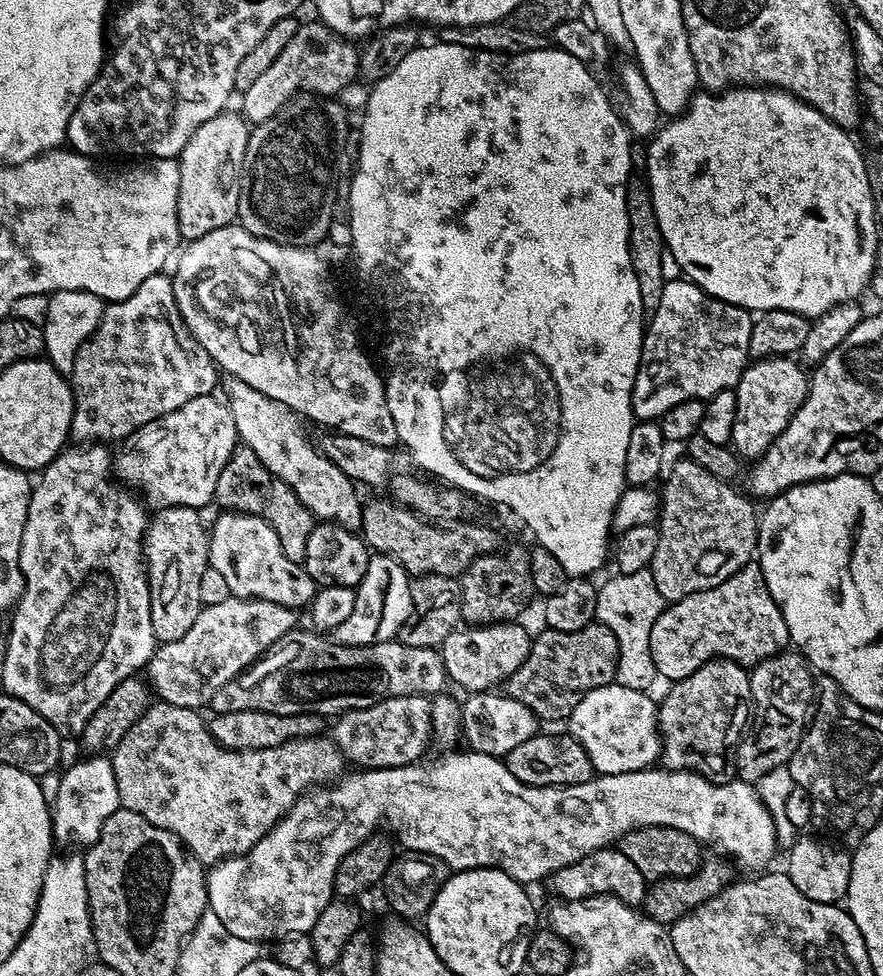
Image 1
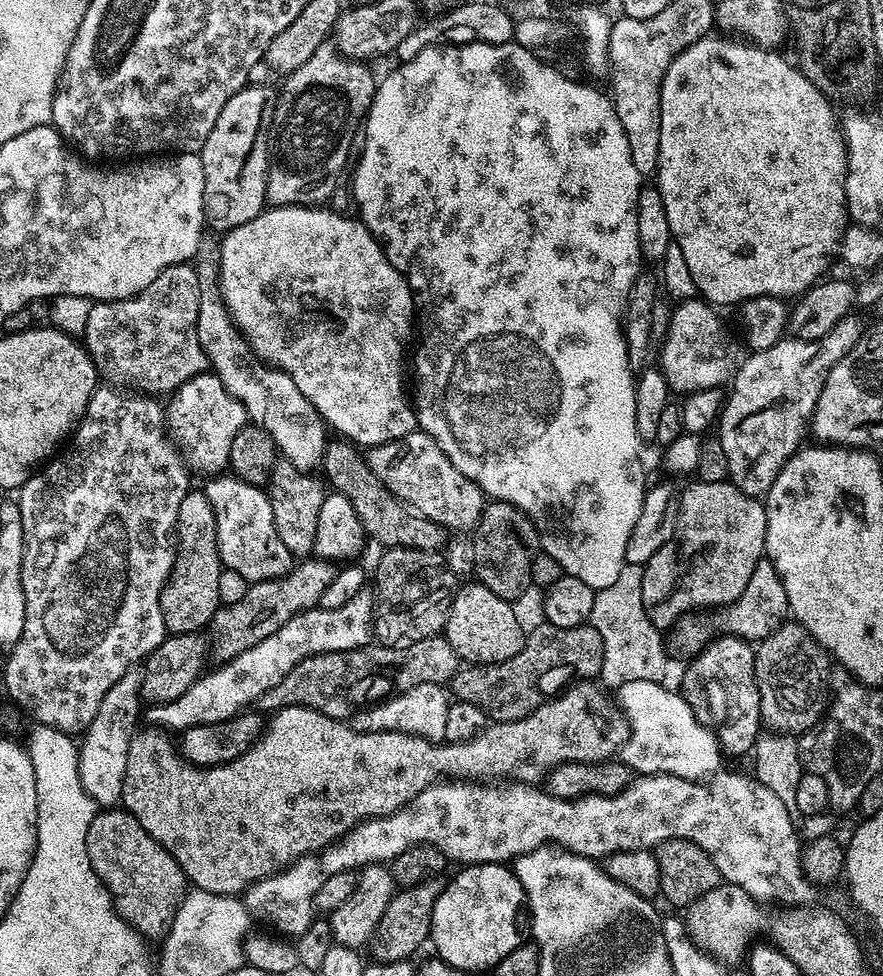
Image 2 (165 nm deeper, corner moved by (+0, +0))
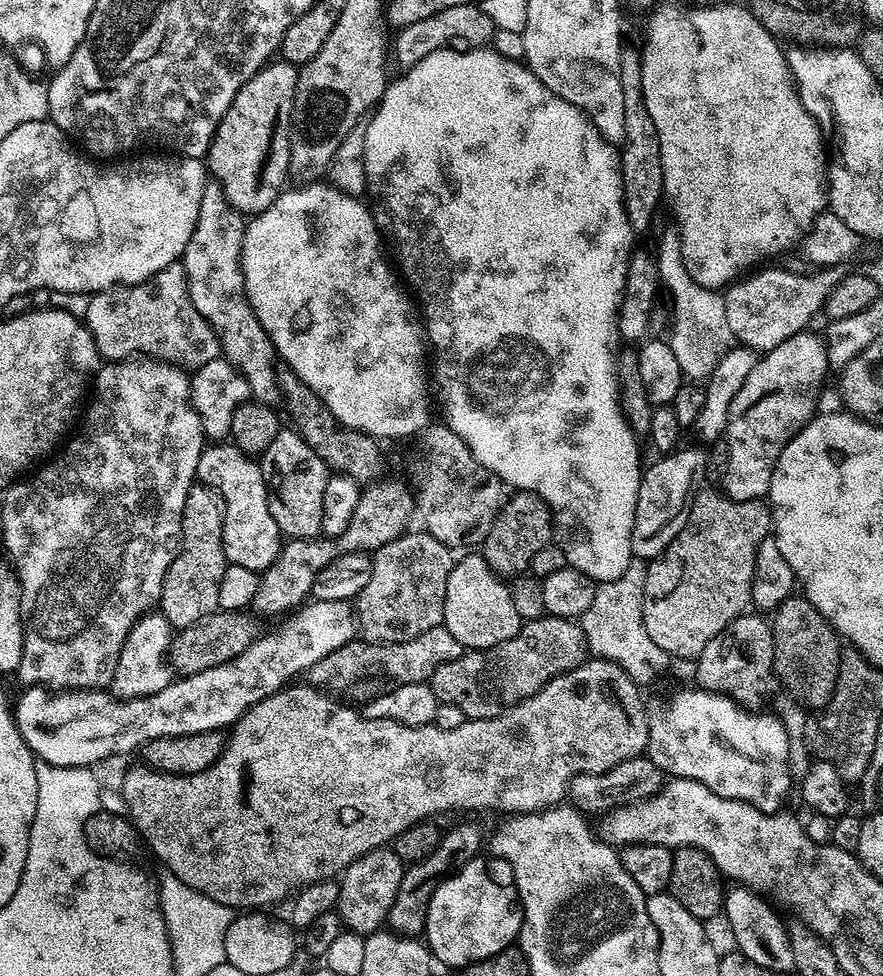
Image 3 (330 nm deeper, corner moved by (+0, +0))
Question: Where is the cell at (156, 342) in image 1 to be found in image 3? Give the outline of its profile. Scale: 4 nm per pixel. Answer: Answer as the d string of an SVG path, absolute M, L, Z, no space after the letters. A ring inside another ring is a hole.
M183 263L158 270L156 276L140 284L122 284L92 296L86 317L90 334L105 361L126 360L133 354L140 358L167 360L188 370L221 359L220 336L198 314L188 293L188 279Z

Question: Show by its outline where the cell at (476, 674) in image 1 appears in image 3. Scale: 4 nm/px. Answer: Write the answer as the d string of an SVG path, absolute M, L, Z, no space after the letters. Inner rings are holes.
M483 562L472 565L457 563L446 582L442 626L450 630L454 638L458 638L458 642L465 650L479 650L498 646L514 638L514 634L520 632L522 621L518 610L514 610L511 587L487 564Z

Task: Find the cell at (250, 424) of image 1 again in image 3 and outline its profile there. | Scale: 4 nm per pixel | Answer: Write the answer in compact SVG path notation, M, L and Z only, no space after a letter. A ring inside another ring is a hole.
M217 182L205 183L202 206L198 206L198 222L194 234L190 234L190 242L186 242L182 263L190 298L198 314L202 314L219 334L223 359L231 362L246 378L252 391L251 399L272 404L280 394L276 386L278 357L246 298L244 275L240 269L245 227L245 217L228 201L223 186Z

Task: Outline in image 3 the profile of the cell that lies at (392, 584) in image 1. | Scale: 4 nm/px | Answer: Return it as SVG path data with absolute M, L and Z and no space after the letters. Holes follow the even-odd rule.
M312 600L305 603L299 614L289 624L284 625L273 636L261 635L259 640L250 645L245 652L238 654L230 662L222 666L214 666L210 670L202 670L193 676L173 679L165 686L149 696L139 696L133 700L121 700L108 690L56 690L43 686L28 686L24 693L14 700L14 719L26 746L37 760L45 760L54 766L74 766L87 768L96 766L99 760L108 760L111 756L120 756L123 752L135 753L141 744L154 738L167 736L185 736L199 732L215 732L227 729L239 720L240 715L250 706L262 702L270 694L279 692L281 688L291 685L299 674L307 673L318 658L326 658L338 646L348 644L357 635L356 613L353 605L347 600L326 602Z

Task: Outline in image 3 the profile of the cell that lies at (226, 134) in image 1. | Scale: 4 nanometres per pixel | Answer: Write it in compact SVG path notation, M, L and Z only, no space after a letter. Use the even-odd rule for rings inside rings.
M269 62L254 73L249 80L234 94L234 102L230 102L230 110L218 122L218 130L214 134L212 144L208 148L206 168L212 172L217 183L224 188L228 201L242 214L255 214L266 210L285 191L290 180L290 156L292 154L292 111L296 87L300 77L297 65L287 62Z

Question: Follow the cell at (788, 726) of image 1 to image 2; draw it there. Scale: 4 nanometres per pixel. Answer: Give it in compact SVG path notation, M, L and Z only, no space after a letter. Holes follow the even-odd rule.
M795 622L781 624L774 634L755 645L754 670L760 695L760 722L769 733L799 737L820 721L826 708L826 681L830 671L830 657L824 647L810 633Z

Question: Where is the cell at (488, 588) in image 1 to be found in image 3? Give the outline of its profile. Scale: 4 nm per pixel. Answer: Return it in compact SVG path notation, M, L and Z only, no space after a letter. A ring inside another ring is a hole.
M517 491L503 503L500 513L490 526L482 545L483 563L487 564L501 578L515 578L528 572L530 558L542 550L542 546L553 543L552 511L538 494ZM511 496L514 496L511 498Z

